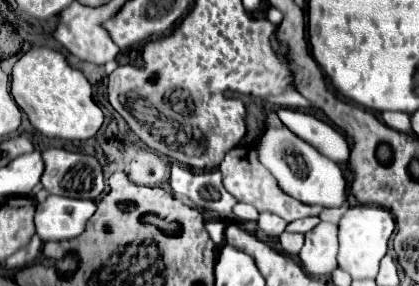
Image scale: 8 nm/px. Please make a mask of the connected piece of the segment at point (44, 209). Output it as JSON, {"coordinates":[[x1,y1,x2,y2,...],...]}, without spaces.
{"coordinates":[[49,195,37,205,35,227,41,241,65,241,81,235,97,205,91,199,69,199]]}

